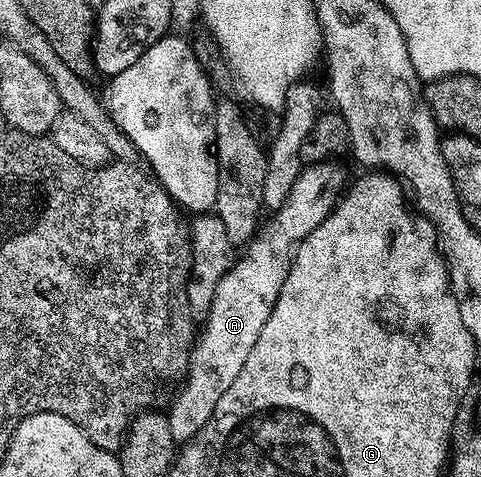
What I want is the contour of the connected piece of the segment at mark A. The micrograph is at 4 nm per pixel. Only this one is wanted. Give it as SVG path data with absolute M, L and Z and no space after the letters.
M327 160L307 165L300 172L296 184L292 184L292 192L288 192L284 204L269 215L267 222L265 219L261 223L256 236L250 239L244 250L246 255L243 258L241 255L224 280L220 280L212 308L204 316L203 322L206 323L203 326L201 323L200 333L194 339L186 380L166 414L175 443L191 442L205 426L210 425L216 404L220 404L224 392L232 388L232 380L240 376L240 368L244 368L248 352L252 352L260 331L264 324L268 324L268 316L280 296L280 288L288 276L298 243L329 216L347 185L346 170L338 162L341 161Z

